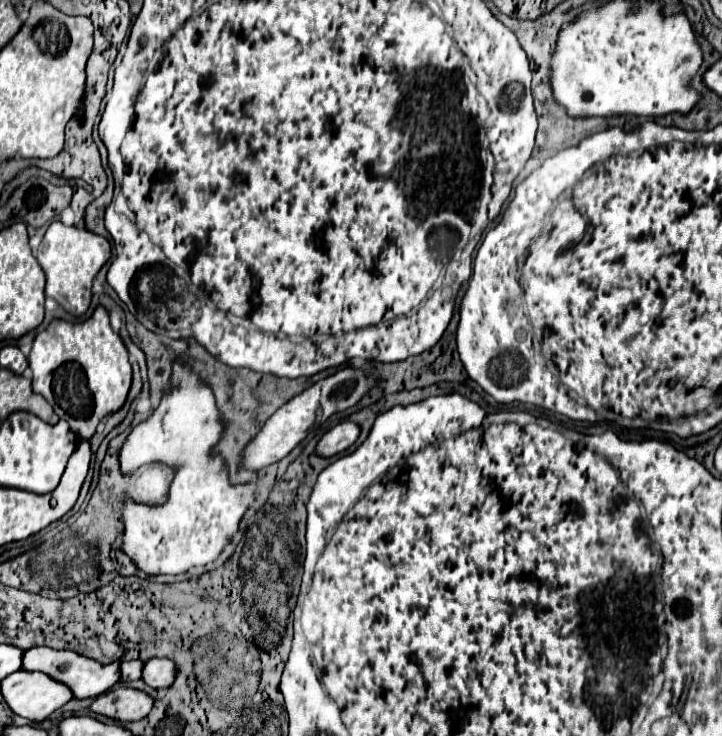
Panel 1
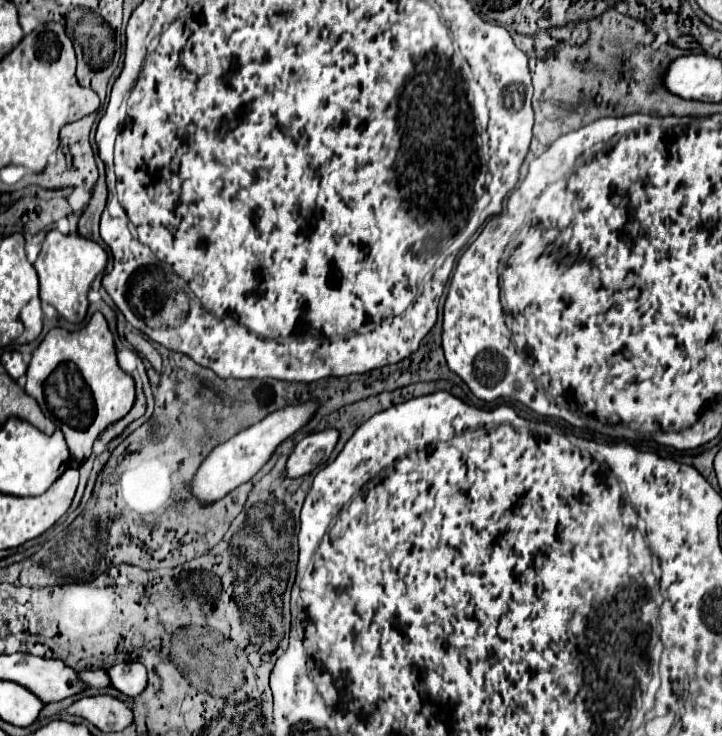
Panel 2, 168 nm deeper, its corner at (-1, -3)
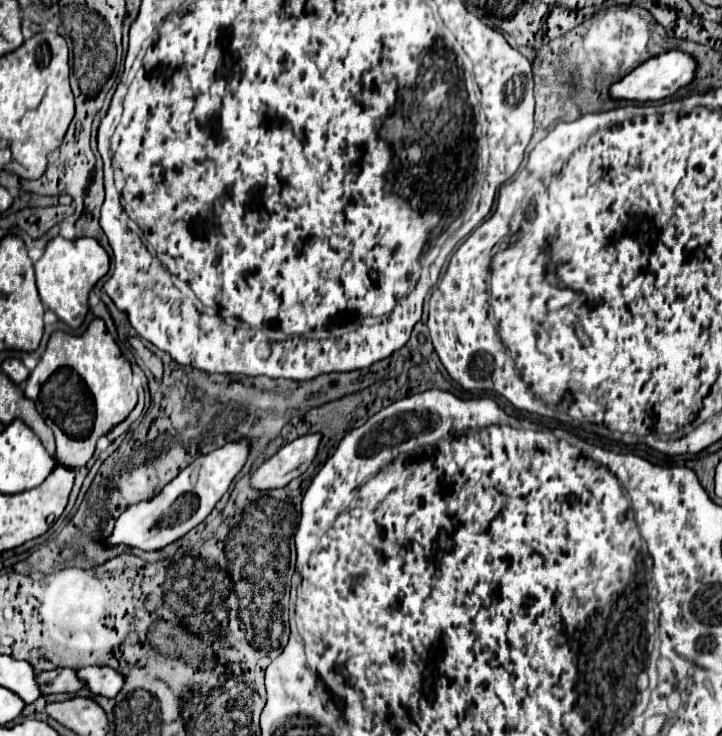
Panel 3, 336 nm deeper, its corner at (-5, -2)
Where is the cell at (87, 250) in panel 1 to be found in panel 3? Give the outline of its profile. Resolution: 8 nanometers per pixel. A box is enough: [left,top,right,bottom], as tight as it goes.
[34,236,110,328]

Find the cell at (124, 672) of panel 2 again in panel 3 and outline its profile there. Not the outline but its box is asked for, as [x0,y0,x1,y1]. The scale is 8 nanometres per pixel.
[78,666,124,698]

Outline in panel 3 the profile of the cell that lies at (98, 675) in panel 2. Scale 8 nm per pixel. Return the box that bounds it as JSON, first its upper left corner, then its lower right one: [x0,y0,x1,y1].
[38,668,86,694]

